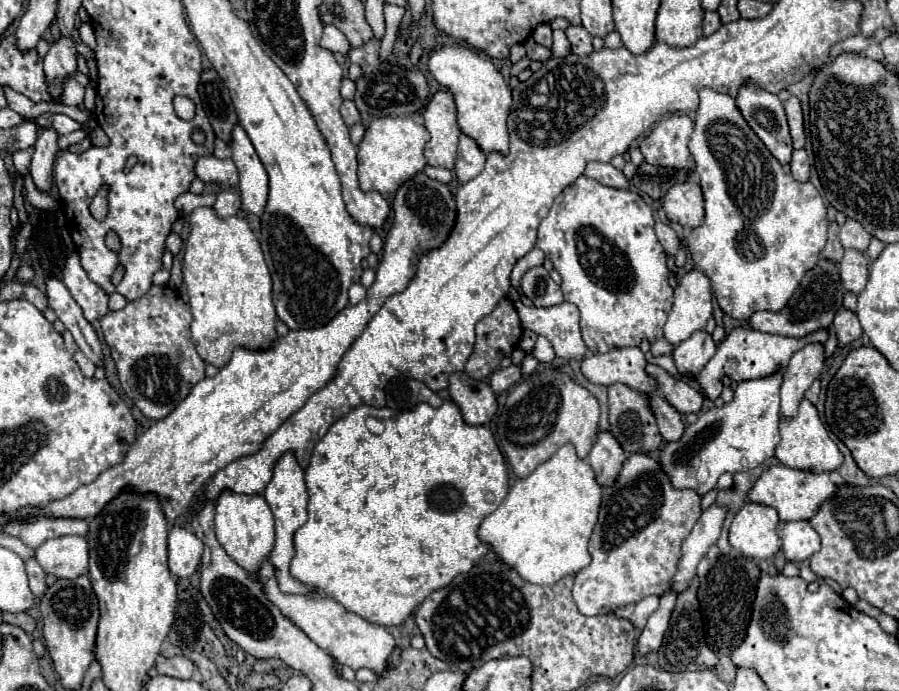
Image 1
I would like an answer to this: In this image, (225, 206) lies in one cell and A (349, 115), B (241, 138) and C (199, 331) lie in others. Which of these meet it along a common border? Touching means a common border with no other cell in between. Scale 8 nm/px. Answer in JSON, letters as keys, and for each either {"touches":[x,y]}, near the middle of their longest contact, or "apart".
{"A":"apart","B":{"touches":[241,200]},"C":{"touches":[224,217]}}

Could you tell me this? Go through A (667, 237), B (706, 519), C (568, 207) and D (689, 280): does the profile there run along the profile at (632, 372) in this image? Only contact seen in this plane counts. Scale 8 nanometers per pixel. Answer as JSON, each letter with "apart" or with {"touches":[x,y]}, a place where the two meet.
{"A":"apart","B":"apart","C":{"touches":[613,348]},"D":"apart"}

